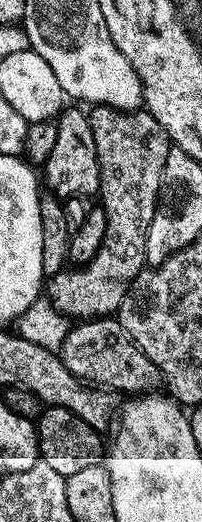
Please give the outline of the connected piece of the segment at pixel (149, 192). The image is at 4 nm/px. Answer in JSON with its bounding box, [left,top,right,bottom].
[56,105,172,320]

